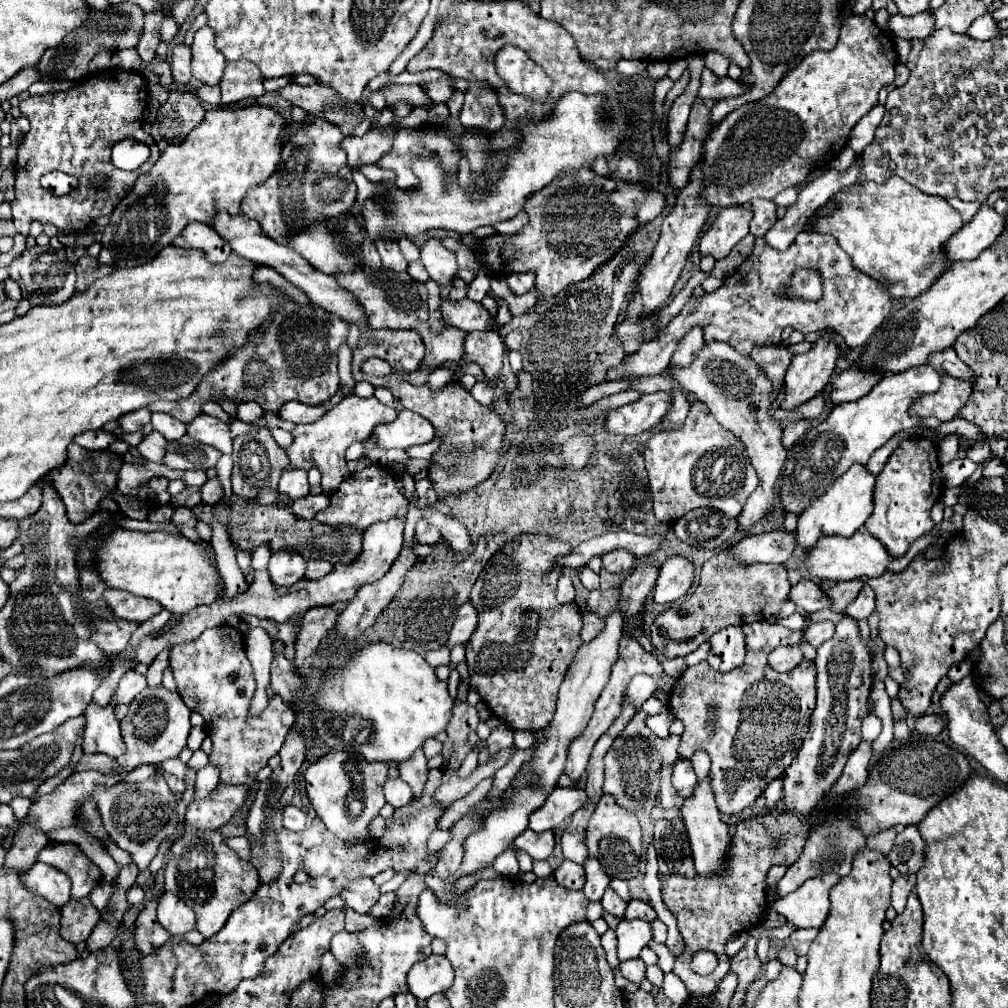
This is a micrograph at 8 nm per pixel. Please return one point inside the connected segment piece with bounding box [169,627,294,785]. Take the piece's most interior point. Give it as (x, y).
(214, 679)

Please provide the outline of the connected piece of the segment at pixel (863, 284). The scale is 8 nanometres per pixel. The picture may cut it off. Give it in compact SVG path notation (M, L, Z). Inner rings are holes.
M832 195L826 205L816 209L812 219L806 223L806 229L798 233L786 251L776 251L764 243L764 237L756 237L752 255L738 267L734 275L724 279L724 285L718 291L704 293L702 297L688 297L684 309L658 333L658 337L642 343L636 353L624 357L618 367L608 371L606 379L616 381L626 375L642 377L662 373L668 369L674 343L678 343L694 325L704 327L704 341L724 341L742 355L748 355L756 343L780 343L780 335L786 327L794 327L802 333L832 329L844 337L848 347L862 347L890 313L892 299L878 281L852 267L852 259L848 259L848 253L842 251L834 235L820 235L814 229L814 217L830 215L836 211L836 207L838 195ZM798 267L816 267L824 277L824 297L820 301L800 301L786 297L784 291L788 287L790 275Z

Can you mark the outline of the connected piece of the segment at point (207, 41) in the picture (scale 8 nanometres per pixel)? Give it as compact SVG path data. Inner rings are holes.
M208 25L198 29L192 43L192 75L204 85L218 85L224 63L224 55L214 47L214 31Z

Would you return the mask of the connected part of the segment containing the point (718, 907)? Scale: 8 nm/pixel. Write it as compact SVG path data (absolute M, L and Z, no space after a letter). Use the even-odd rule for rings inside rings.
M814 811L808 819L794 817L790 813L768 813L760 817L746 819L738 823L736 833L732 835L732 847L728 853L730 867L718 877L700 877L686 879L682 875L668 875L662 881L662 899L668 909L676 915L678 929L684 937L686 951L676 957L674 973L684 981L686 989L692 997L708 997L722 977L730 971L730 959L724 953L726 941L742 931L756 927L764 913L764 877L768 869L776 863L794 863L802 853L806 837L812 825L818 821L818 813ZM698 949L710 949L718 957L718 967L708 977L696 975L690 969L690 957Z

